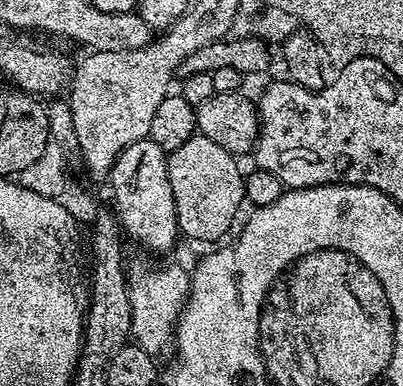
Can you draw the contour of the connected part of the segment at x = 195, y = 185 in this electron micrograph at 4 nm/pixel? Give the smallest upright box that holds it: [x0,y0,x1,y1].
[168,133,246,245]

